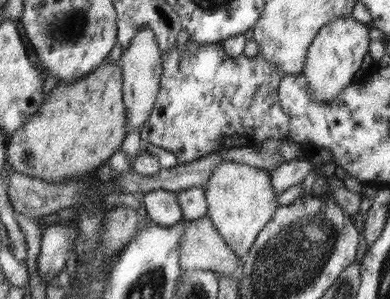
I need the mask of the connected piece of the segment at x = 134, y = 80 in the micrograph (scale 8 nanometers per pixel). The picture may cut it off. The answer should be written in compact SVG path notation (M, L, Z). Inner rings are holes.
M143 28L132 39L118 61L123 71L123 100L126 102L128 133L140 128L150 118L160 88L161 54L154 32L151 32L149 28Z

